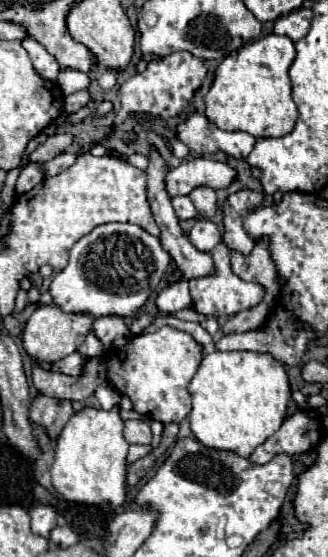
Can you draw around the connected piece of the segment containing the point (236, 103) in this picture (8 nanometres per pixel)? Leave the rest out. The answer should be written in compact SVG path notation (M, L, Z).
M268 34L244 44L226 56L216 68L210 92L206 94L206 118L226 132L248 132L254 138L282 138L294 130L298 108L292 100L288 68L296 58L294 42L288 36Z

